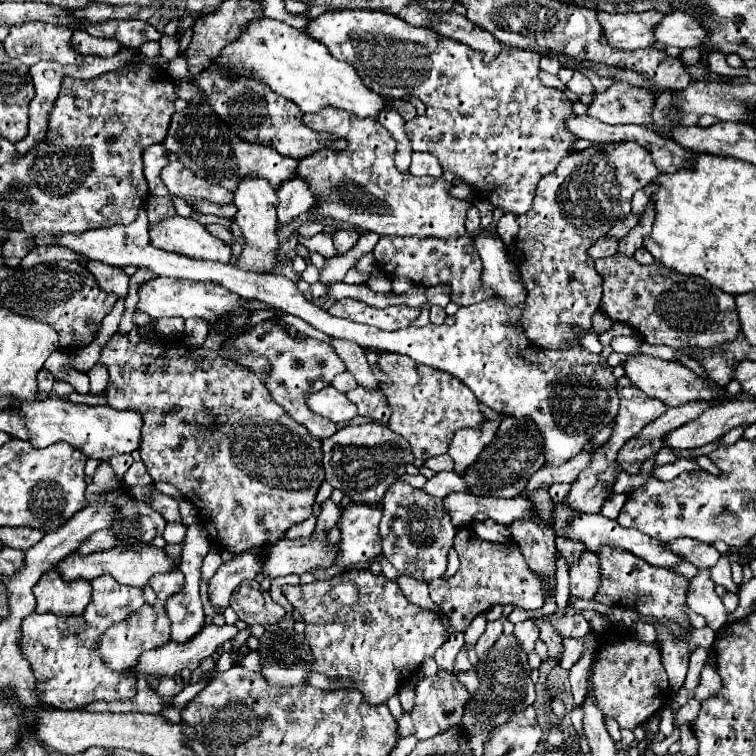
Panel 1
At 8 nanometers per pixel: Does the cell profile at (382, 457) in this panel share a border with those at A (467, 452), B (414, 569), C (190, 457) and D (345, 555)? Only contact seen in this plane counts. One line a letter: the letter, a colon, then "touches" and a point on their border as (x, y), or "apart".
A: apart
B: touches (387, 490)
C: touches (322, 461)
D: touches (365, 504)

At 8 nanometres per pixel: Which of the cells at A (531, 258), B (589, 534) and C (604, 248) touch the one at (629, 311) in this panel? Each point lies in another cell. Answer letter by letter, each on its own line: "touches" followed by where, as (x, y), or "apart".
A: touches (602, 283)
B: apart
C: touches (606, 256)

